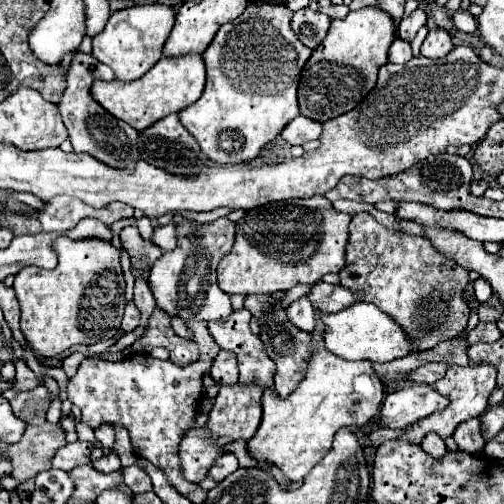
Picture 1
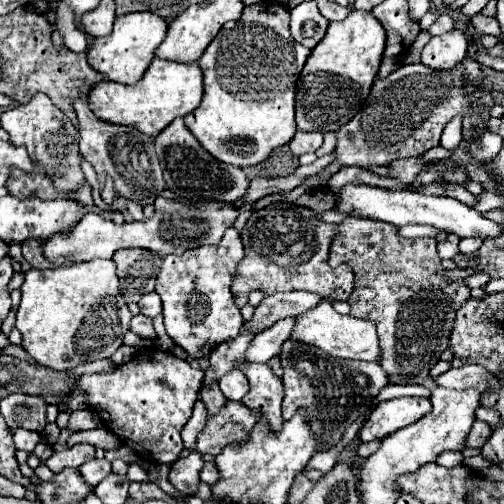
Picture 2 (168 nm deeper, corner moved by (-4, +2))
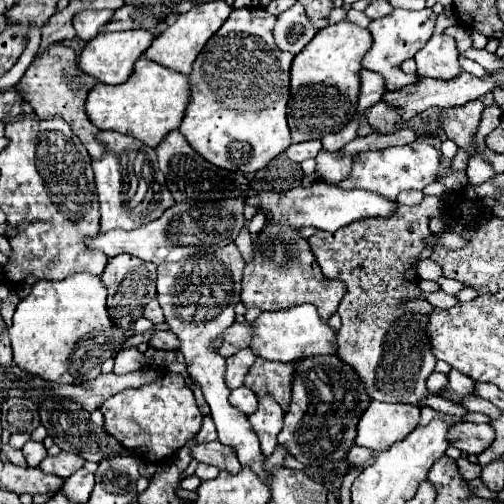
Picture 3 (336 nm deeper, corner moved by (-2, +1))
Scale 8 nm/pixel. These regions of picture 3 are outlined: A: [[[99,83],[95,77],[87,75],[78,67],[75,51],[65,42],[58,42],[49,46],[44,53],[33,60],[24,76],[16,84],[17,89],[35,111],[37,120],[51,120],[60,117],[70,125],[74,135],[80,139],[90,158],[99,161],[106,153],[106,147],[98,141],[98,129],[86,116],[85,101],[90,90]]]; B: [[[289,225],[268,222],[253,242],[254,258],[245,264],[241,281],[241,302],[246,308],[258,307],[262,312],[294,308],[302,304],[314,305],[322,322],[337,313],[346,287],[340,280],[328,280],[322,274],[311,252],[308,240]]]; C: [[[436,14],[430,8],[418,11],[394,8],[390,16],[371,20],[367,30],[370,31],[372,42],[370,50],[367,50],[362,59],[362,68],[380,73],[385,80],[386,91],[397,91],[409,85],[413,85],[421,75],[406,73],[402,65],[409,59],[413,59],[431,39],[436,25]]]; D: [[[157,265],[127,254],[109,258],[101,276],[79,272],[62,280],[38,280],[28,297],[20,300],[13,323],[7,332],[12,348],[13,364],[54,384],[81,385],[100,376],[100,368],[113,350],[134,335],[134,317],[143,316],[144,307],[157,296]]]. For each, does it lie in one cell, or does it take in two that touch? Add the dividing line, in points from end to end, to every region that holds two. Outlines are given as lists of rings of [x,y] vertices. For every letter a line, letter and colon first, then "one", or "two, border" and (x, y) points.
A: one
B: one
C: one
D: two, border (101, 276), (101, 283), (106, 289), (106, 312), (122, 333), (119, 344)

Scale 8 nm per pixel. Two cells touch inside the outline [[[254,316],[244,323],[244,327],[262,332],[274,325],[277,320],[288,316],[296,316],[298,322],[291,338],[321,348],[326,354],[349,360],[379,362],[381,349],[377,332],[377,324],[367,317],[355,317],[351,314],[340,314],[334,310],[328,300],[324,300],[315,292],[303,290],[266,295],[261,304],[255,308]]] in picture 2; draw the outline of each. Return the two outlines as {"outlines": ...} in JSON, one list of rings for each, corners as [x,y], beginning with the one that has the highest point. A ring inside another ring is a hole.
{"outlines":[[[[303,290],[282,292],[274,295],[266,295],[261,304],[255,308],[254,316],[244,323],[244,327],[262,332],[274,325],[277,320],[288,316],[299,317],[304,312],[309,312],[318,306],[320,295],[315,292]]],[[[324,299],[320,300],[316,308],[299,315],[291,338],[321,348],[333,357],[368,362],[379,362],[381,358],[376,321],[367,317],[340,314],[334,310],[331,302]]]]}

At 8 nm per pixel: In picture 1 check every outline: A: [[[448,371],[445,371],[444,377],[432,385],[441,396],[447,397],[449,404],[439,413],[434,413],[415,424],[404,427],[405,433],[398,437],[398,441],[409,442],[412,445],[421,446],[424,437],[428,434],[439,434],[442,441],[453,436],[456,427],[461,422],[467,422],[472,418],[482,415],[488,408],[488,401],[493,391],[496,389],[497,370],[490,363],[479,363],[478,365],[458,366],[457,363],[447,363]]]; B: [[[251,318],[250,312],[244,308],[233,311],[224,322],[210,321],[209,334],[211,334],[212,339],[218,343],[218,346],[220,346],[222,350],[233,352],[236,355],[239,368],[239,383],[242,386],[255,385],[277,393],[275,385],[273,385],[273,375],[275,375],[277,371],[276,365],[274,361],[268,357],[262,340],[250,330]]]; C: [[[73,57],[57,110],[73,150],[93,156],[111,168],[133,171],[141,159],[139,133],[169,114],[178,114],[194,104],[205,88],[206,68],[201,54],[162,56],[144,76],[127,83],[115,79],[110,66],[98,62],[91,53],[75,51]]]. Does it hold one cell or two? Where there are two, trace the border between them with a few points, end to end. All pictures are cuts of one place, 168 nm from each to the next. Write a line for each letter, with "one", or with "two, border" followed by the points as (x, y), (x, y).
A: one
B: one
C: two, border (114, 79), (96, 79), (90, 86), (90, 94), (110, 114), (123, 120), (139, 132)

